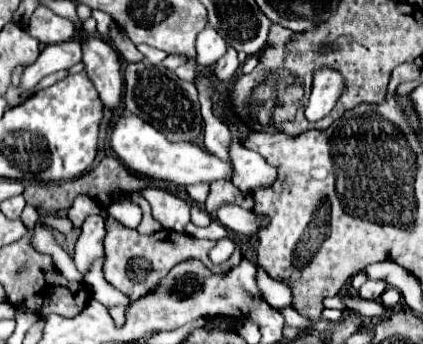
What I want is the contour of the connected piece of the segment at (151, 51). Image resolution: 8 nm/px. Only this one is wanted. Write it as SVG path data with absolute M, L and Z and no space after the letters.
M139 44L137 48L139 48L139 50L145 54L145 58L147 58L151 64L161 64L161 60L167 56L163 50L157 50L157 48L147 46L147 44Z

